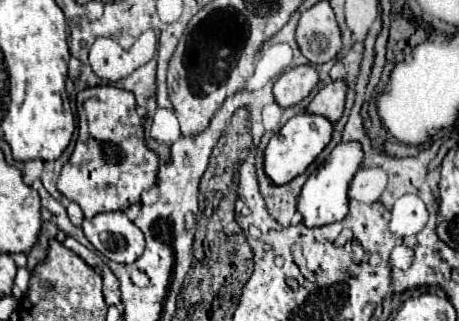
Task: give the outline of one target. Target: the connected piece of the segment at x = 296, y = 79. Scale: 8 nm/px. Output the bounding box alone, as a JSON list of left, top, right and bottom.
[272,65,318,109]

